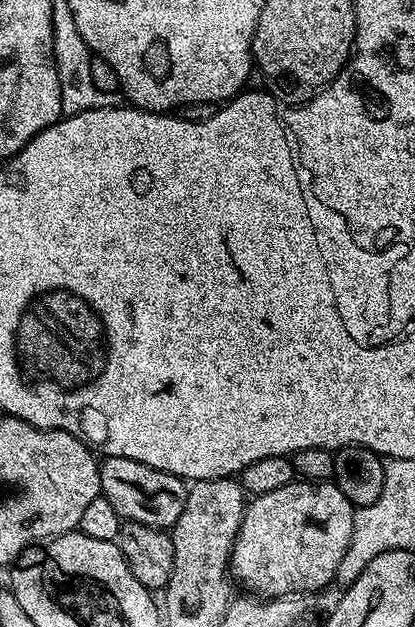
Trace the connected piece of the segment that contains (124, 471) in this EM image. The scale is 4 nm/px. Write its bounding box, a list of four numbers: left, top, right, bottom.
[99,456,188,529]

